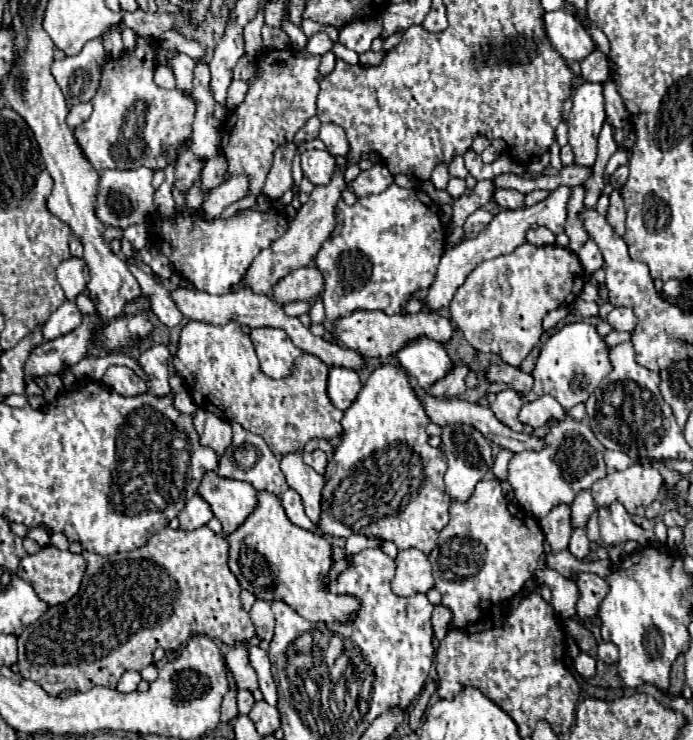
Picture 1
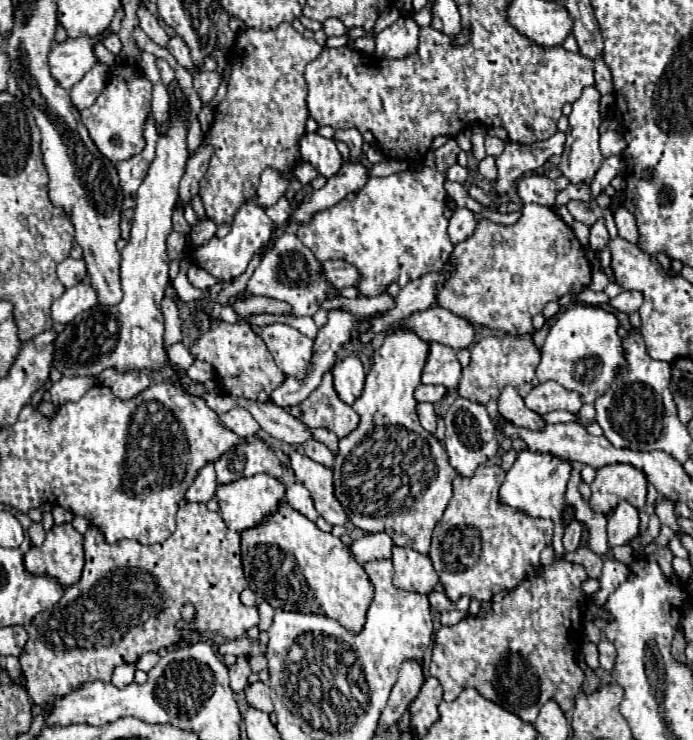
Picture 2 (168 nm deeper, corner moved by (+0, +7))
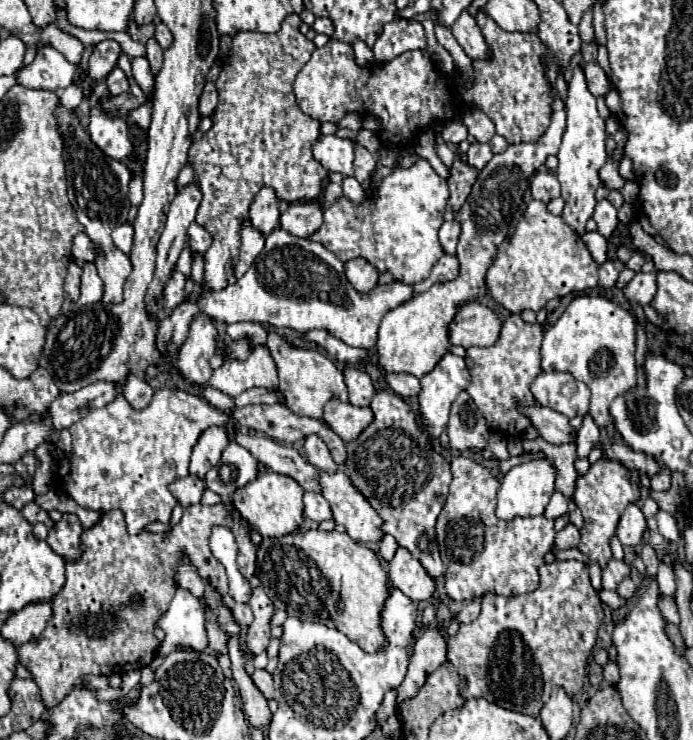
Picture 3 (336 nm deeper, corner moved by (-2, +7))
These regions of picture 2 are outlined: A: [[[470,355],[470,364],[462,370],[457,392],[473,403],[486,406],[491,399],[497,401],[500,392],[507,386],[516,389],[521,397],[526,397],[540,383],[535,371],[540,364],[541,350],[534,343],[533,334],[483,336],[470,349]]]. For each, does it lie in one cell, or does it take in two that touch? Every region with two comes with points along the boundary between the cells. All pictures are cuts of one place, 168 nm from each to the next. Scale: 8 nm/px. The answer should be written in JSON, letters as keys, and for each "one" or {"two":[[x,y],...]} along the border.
{"A":"one"}

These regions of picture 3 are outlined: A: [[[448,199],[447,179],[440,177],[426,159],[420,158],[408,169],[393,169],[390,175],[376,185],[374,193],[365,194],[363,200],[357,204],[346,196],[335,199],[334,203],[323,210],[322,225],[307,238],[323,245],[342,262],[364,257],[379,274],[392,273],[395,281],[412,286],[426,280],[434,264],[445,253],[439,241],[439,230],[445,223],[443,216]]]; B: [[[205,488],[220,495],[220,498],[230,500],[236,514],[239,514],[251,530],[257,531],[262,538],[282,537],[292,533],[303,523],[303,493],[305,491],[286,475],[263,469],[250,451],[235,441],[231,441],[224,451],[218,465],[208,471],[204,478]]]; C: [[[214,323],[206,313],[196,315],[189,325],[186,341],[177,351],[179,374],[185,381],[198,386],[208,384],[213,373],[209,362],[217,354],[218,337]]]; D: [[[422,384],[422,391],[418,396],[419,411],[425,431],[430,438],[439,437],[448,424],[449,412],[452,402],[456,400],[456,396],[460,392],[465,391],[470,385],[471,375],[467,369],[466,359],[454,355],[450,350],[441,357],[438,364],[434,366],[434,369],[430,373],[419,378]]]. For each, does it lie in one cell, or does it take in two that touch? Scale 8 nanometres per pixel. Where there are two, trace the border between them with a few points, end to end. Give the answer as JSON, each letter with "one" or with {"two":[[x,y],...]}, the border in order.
{"A":"one","B":{"two":[[262,468],[255,478],[240,486],[229,499]]},"C":"one","D":"one"}

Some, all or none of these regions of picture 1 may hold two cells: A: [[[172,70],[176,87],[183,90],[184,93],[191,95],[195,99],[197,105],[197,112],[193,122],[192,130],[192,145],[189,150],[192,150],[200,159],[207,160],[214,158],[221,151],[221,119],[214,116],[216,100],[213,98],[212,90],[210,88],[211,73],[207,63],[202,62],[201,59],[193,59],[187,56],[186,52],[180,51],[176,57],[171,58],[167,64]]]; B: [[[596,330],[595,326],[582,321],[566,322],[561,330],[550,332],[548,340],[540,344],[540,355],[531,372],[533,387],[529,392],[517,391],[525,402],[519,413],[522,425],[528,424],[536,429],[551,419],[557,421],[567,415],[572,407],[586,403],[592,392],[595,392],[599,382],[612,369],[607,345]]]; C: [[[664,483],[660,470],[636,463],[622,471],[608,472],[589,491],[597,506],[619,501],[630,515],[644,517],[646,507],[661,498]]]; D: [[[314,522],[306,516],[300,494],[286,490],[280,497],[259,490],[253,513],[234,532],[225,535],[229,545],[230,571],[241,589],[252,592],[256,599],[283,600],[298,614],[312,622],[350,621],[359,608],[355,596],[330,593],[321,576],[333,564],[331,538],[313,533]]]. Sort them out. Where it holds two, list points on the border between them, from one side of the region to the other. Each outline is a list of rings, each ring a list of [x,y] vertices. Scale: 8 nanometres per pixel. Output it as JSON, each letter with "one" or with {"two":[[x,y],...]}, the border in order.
{"A":{"two":[[196,60],[193,68],[191,94]]},"B":{"two":[[525,403],[548,393],[567,412]]},"C":"one","D":{"two":[[279,497],[285,515],[296,525],[312,531]]}}

